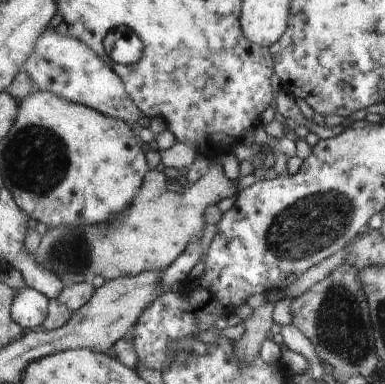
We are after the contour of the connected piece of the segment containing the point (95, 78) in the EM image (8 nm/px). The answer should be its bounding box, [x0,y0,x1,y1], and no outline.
[24,29,144,131]

